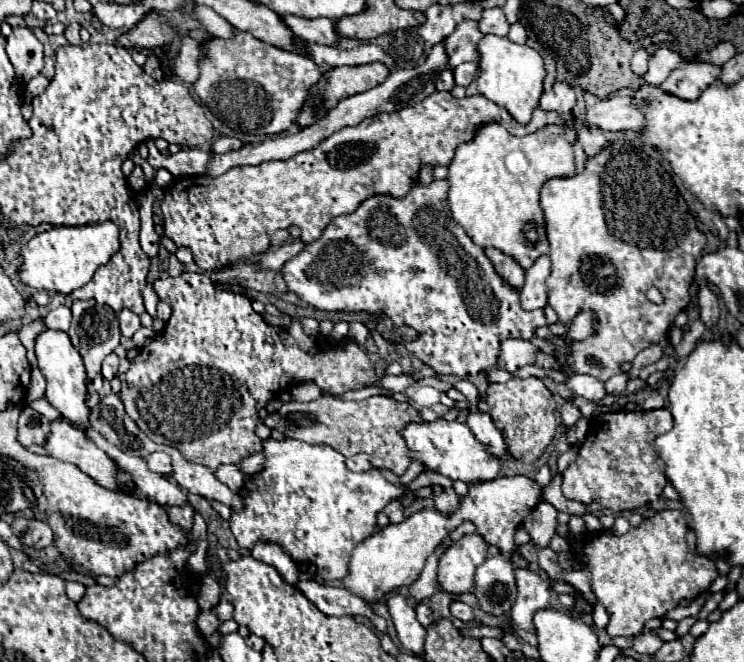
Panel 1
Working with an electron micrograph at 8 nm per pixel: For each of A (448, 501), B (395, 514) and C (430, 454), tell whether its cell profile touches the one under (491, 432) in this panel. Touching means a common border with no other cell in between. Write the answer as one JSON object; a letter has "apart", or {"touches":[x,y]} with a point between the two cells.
{"A":"apart","B":"apart","C":{"touches":[482,443]}}

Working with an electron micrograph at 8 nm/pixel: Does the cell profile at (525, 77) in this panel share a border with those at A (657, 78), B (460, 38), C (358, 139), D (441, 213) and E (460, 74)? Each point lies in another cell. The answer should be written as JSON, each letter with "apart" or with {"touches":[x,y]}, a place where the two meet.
{"A":"apart","B":{"touches":[478,49]},"C":{"touches":[507,110]},"D":"apart","E":{"touches":[478,73]}}

